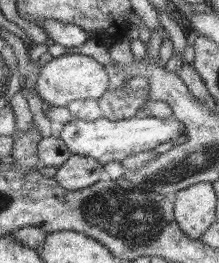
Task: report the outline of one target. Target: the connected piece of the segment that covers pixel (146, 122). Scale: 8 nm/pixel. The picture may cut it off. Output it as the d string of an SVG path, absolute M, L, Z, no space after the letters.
M137 116L129 120L112 121L100 118L94 122L72 120L62 128L60 139L72 155L82 155L98 160L98 165L104 167L109 162L122 163L126 157L141 152L157 151L161 144L181 141L185 134L184 124L170 117L166 120L147 116Z

